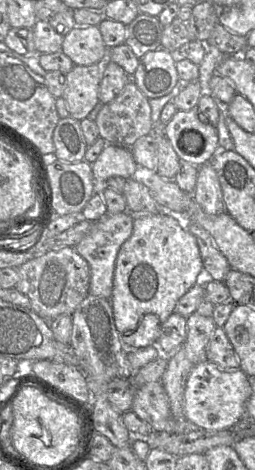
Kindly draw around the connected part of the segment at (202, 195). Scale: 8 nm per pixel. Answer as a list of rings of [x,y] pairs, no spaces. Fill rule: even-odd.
[[[211,162],[199,168],[196,187],[191,196],[207,214],[218,215],[226,211],[221,184]]]

